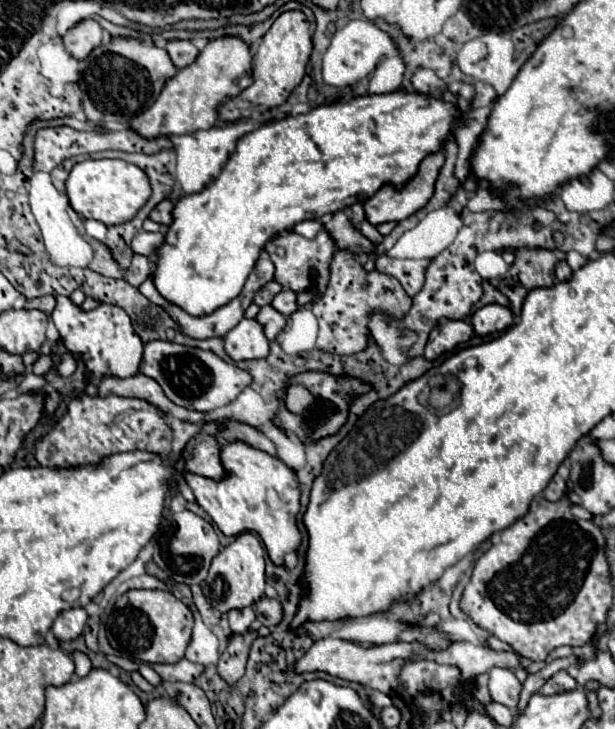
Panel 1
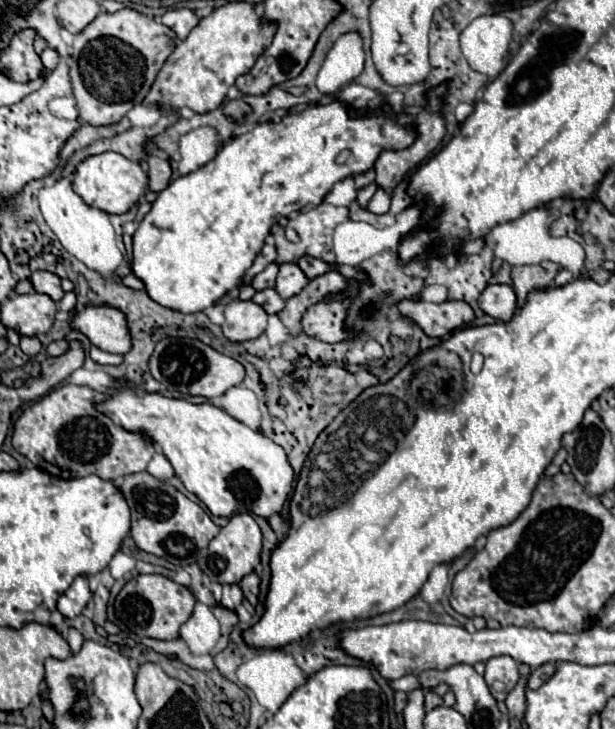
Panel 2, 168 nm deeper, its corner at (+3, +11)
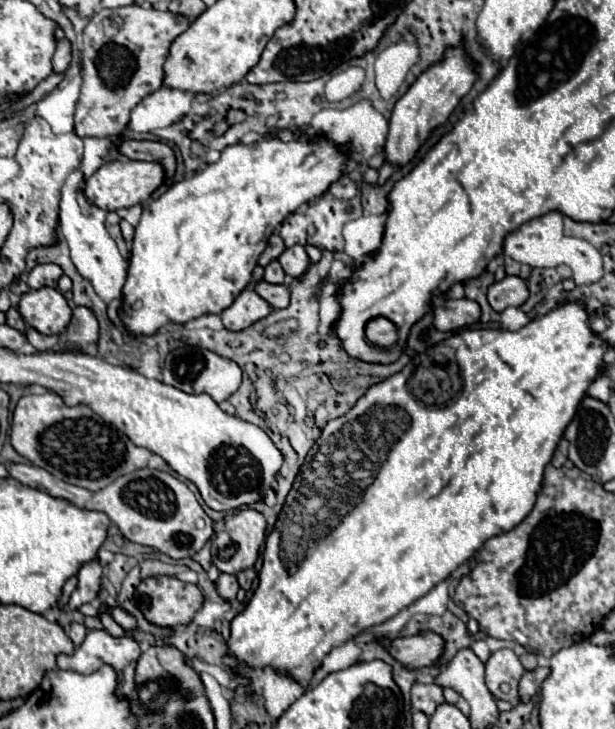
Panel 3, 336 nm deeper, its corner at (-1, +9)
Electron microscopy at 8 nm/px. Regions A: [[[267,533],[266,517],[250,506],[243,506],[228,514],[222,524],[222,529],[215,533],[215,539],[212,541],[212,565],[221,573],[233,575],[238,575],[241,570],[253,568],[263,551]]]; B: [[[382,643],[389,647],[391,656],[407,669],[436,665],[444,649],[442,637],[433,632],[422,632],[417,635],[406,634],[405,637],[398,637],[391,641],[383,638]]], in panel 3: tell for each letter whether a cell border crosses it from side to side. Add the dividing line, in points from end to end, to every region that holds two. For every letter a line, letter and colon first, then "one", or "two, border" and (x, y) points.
A: one
B: one

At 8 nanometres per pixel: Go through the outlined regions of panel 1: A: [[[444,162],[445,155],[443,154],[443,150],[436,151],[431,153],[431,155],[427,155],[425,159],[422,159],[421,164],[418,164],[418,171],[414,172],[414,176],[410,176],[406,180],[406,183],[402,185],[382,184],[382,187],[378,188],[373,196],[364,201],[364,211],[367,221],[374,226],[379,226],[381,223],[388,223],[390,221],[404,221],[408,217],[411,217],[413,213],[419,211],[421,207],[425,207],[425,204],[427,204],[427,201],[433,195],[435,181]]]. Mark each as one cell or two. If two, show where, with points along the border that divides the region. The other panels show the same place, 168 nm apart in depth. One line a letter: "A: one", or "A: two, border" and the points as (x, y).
A: one

